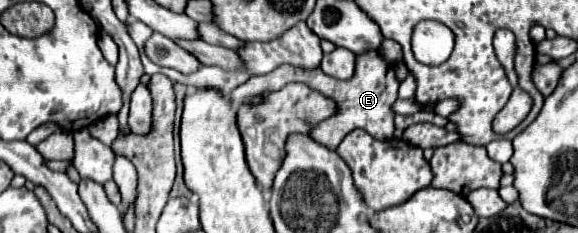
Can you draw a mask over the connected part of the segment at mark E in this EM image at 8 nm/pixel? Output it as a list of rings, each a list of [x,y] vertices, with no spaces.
[[[370,50],[366,54],[360,54],[356,58],[356,72],[354,72],[354,76],[350,80],[332,78],[332,76],[324,74],[320,68],[302,70],[302,68],[296,68],[296,66],[278,66],[278,70],[272,70],[270,74],[252,76],[248,82],[238,86],[230,94],[230,100],[232,100],[232,104],[250,102],[250,98],[252,98],[252,102],[256,102],[266,90],[278,90],[288,82],[306,82],[308,86],[322,92],[324,96],[330,96],[338,104],[338,114],[332,116],[326,122],[320,122],[312,132],[312,138],[316,142],[326,144],[326,148],[336,150],[338,144],[342,142],[342,138],[348,132],[352,132],[354,128],[362,128],[362,130],[366,130],[370,136],[374,136],[378,140],[390,140],[394,136],[394,116],[396,114],[392,110],[392,104],[398,98],[398,80],[396,80],[394,68],[386,60],[382,60],[378,52]]]

